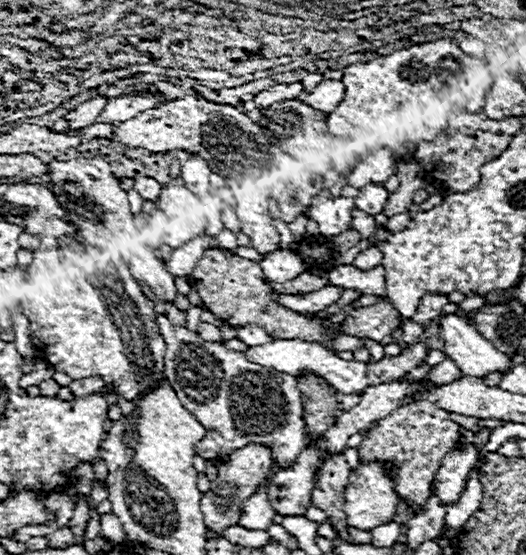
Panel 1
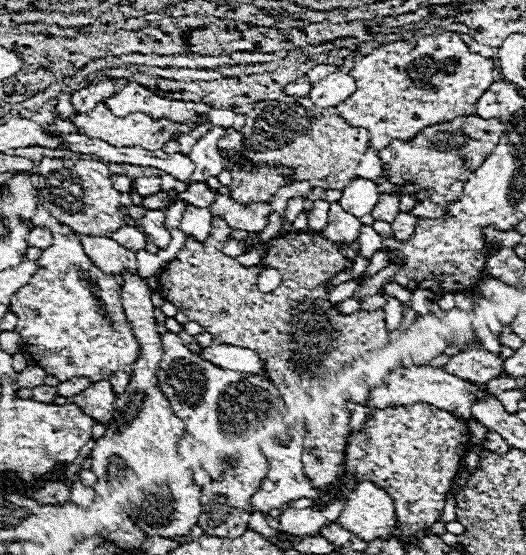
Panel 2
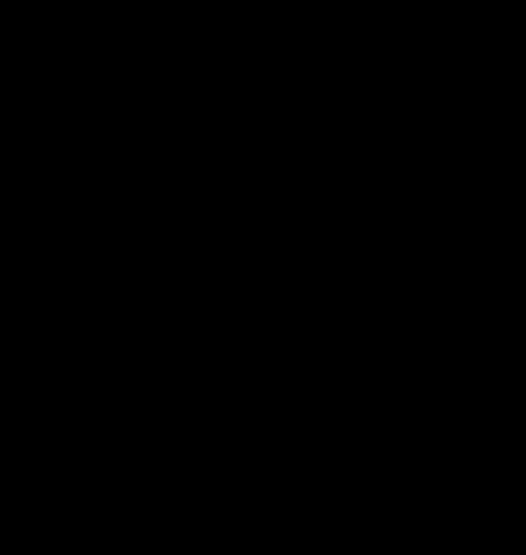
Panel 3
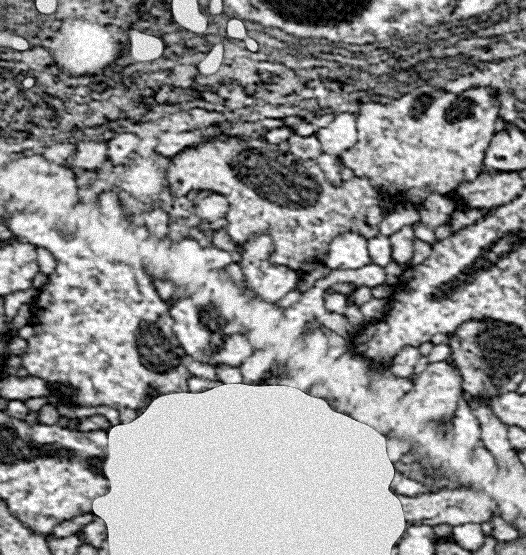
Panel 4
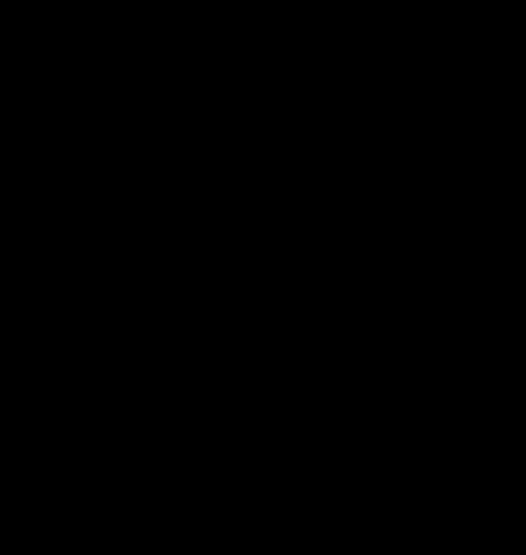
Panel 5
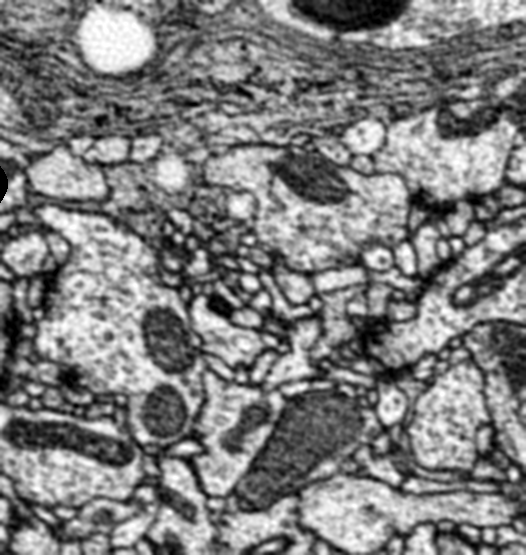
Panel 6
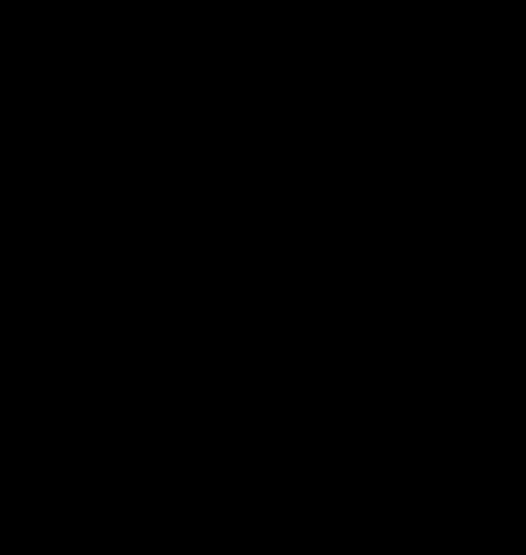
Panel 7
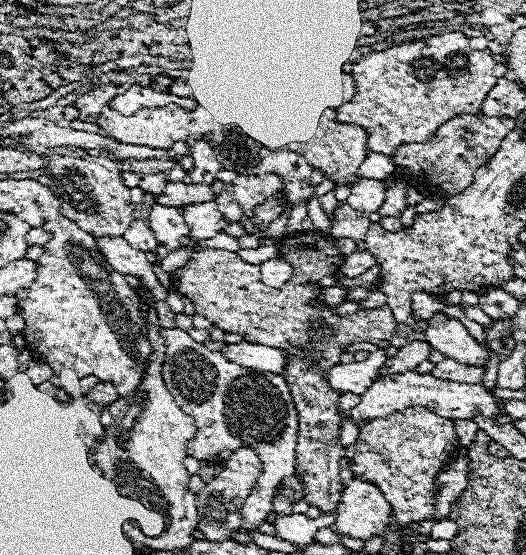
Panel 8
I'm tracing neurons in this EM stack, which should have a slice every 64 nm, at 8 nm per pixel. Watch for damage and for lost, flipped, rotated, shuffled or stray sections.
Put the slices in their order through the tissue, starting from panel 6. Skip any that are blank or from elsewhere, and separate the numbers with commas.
6, 4, 1, 8, 2

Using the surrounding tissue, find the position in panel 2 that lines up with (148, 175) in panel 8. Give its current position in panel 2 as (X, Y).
(141, 179)

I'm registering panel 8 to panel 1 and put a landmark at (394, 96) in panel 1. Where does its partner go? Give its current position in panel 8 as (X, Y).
(398, 92)

